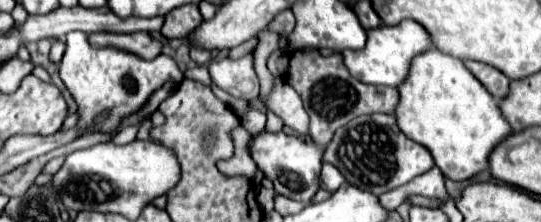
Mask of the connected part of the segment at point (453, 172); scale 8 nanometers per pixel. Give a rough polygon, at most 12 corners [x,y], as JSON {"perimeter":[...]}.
{"perimeter":[[429,48],[399,84],[399,130],[451,180],[513,130],[459,58]]}

